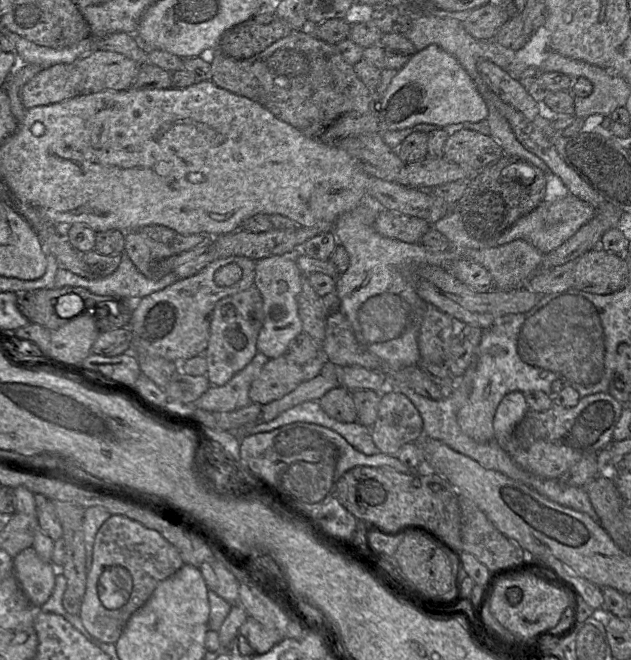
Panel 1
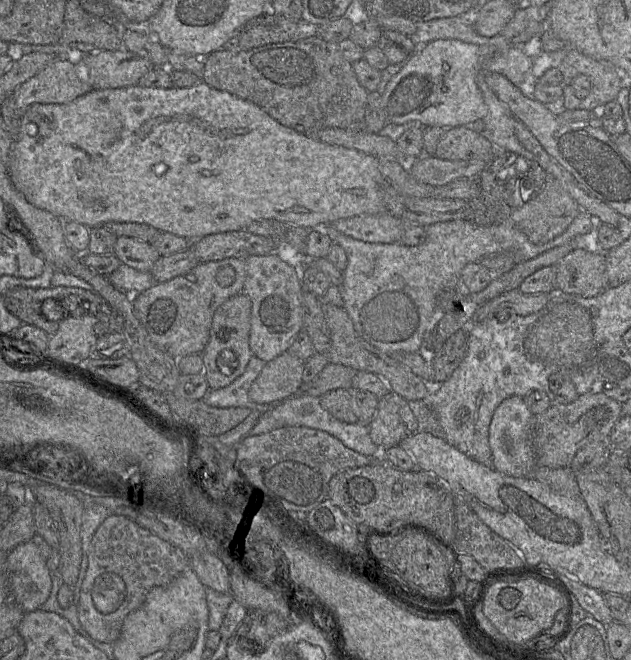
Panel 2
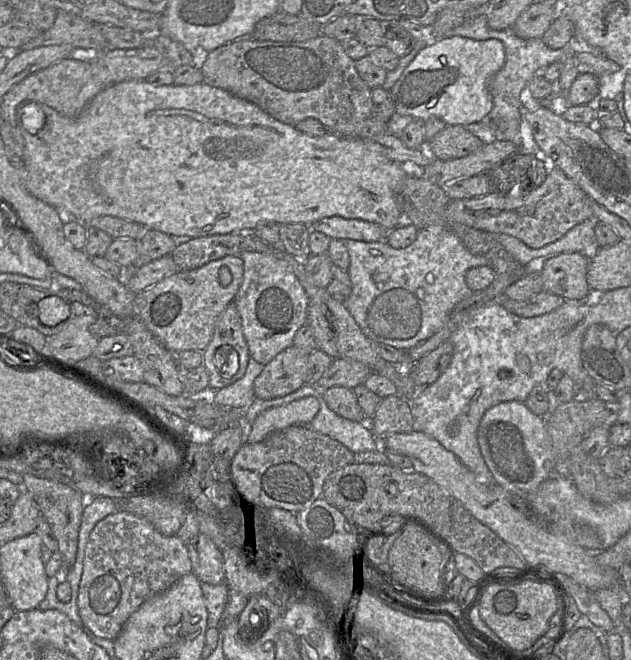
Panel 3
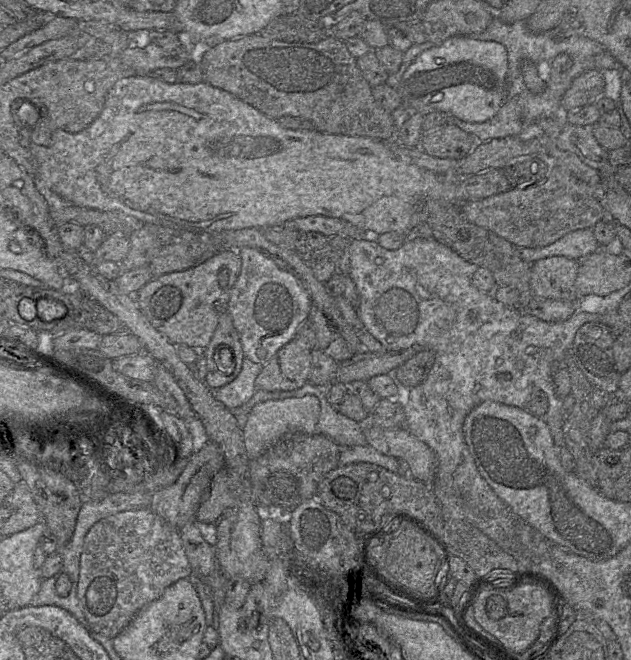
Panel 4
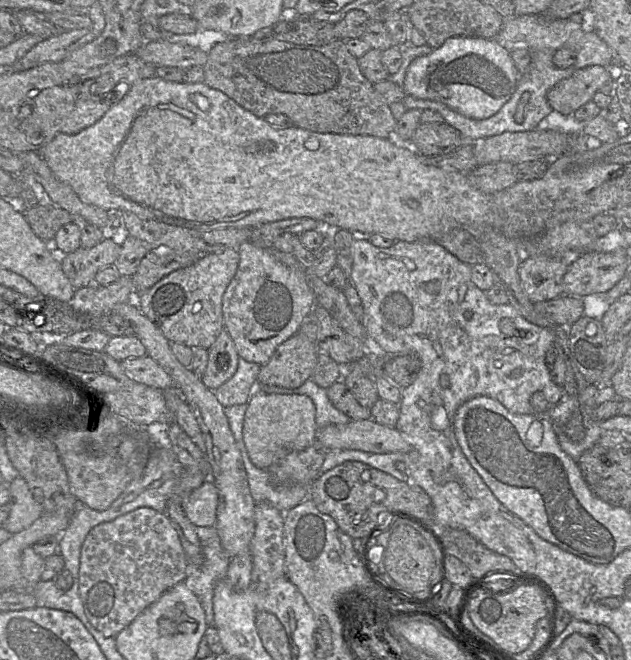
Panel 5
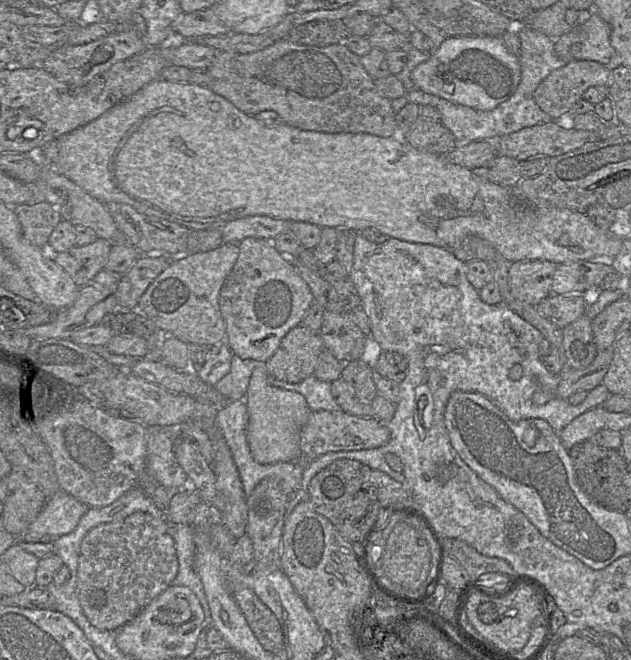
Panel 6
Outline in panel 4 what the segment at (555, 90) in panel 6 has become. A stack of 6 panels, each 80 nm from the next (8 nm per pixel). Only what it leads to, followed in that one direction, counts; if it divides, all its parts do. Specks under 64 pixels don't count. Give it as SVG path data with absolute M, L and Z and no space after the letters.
M587 70L572 80L560 105L566 111L590 104L594 105L595 100L603 94L603 89L604 78L601 70Z

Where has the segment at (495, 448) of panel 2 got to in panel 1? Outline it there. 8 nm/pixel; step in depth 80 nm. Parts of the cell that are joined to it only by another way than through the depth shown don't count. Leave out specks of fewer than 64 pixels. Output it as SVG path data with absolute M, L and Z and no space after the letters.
M513 391L503 397L494 419L494 440L507 451L507 444L518 423L529 410L523 392Z

